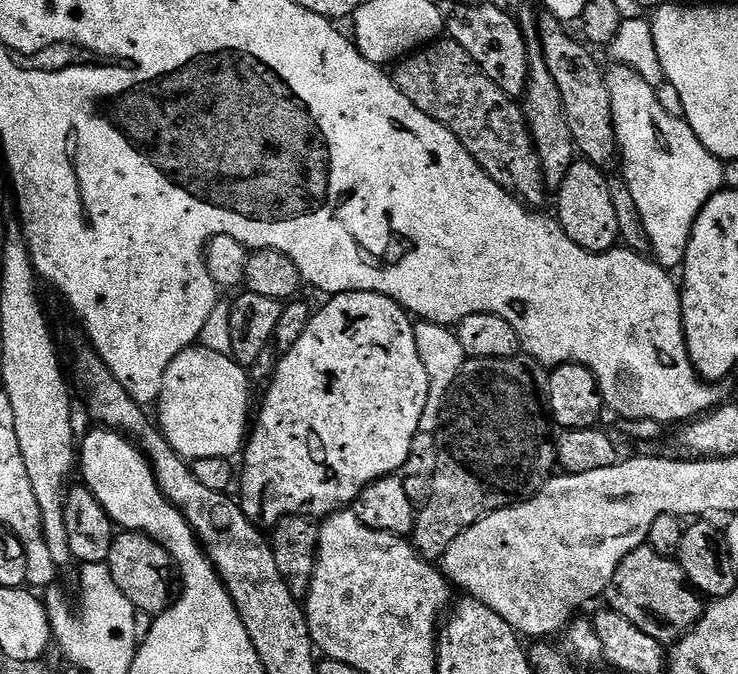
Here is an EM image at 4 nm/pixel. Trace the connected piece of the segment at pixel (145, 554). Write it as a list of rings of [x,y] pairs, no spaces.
[[[121,531],[113,535],[110,558],[106,563],[118,589],[133,603],[138,613],[155,618],[172,607],[178,588],[178,572],[171,554],[159,542],[151,540],[143,532]]]

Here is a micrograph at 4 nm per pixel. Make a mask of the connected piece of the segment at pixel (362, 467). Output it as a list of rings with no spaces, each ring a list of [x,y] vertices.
[[[342,292],[331,297],[332,300],[325,308],[320,308],[311,313],[306,330],[302,334],[302,338],[298,338],[298,342],[294,342],[294,346],[289,352],[283,353],[279,357],[276,370],[272,374],[270,383],[267,385],[268,393],[264,396],[264,405],[260,408],[260,413],[255,413],[254,423],[250,428],[250,435],[247,437],[246,443],[242,449],[242,461],[244,460],[244,469],[241,467],[238,472],[238,492],[240,488],[240,496],[238,495],[238,503],[240,509],[246,514],[246,518],[250,518],[250,522],[254,522],[258,526],[275,526],[281,524],[288,516],[306,516],[309,518],[327,518],[333,516],[335,512],[345,511],[349,506],[355,505],[358,494],[362,494],[362,490],[366,490],[366,486],[370,486],[376,480],[381,480],[384,476],[391,476],[399,473],[403,469],[406,458],[410,458],[410,446],[412,440],[420,433],[420,423],[422,422],[422,414],[426,410],[426,402],[430,394],[430,378],[426,374],[426,366],[422,366],[422,358],[418,358],[418,342],[416,341],[416,324],[410,313],[403,308],[398,302],[394,302],[388,296],[383,296],[377,292]]]

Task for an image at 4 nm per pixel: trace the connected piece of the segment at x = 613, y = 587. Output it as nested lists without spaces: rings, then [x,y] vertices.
[[[649,546],[634,550],[622,558],[618,570],[614,570],[614,578],[610,578],[607,600],[611,611],[622,614],[622,618],[634,622],[642,634],[650,634],[650,638],[665,646],[686,635],[700,621],[706,607],[700,593],[686,578],[679,559],[658,554]]]

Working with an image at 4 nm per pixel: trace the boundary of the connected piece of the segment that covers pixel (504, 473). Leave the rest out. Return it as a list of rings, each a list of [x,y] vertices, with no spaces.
[[[520,358],[465,359],[458,378],[444,399],[440,427],[435,433],[438,466],[434,470],[434,482],[428,501],[417,511],[416,527],[412,529],[410,537],[412,547],[423,560],[443,561],[446,550],[450,550],[450,542],[454,542],[458,534],[470,530],[470,526],[492,512],[536,496],[557,471],[554,432],[546,415],[546,404],[541,389],[540,392],[536,389],[535,374],[522,361]]]

